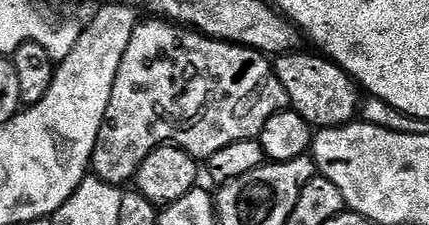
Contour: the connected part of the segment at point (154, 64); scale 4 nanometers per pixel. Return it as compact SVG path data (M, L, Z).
M147 19L147 22L136 24L133 35L129 39L129 47L125 47L125 55L121 59L121 67L117 67L117 79L113 79L113 95L109 95L109 107L105 111L105 119L101 123L99 138L95 144L95 153L91 156L94 176L100 177L110 185L126 186L134 178L135 172L141 167L141 163L157 147L162 145L175 145L178 149L184 149L189 156L196 159L206 159L221 147L229 147L229 143L241 143L242 141L254 141L259 132L265 127L265 123L274 113L280 112L281 90L279 81L275 78L273 65L264 54L255 49L244 49L239 45L228 45L220 41L212 41L210 38L200 37L198 34L184 31L170 23L164 23L158 19Z

